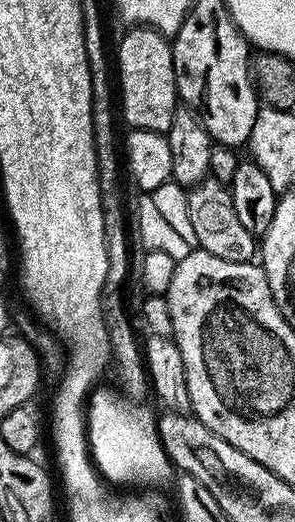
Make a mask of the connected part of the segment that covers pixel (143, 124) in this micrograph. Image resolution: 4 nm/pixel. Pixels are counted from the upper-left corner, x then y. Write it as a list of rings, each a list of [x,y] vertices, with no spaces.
[[[134,25],[129,28],[130,32],[118,43],[118,71],[116,67],[116,83],[122,86],[122,107],[120,103],[120,115],[127,119],[131,128],[139,131],[167,132],[174,120],[174,112],[180,106],[178,90],[174,78],[174,52],[172,43],[161,31],[153,27]]]

